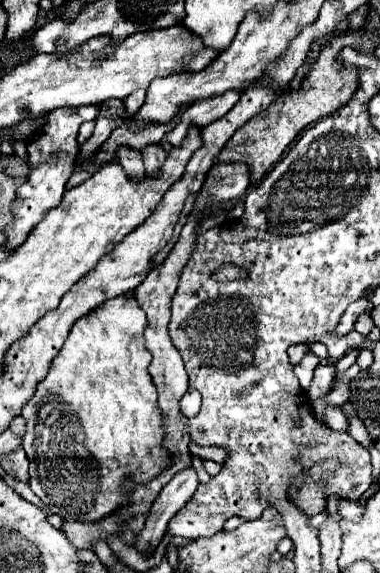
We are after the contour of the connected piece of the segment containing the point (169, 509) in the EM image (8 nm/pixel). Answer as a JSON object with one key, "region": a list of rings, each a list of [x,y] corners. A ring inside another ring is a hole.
{"region":[[[186,467],[170,479],[170,483],[156,497],[156,501],[150,509],[150,515],[146,519],[144,531],[138,533],[138,541],[134,547],[140,553],[142,553],[142,545],[146,545],[146,541],[150,541],[150,545],[158,545],[162,541],[168,521],[176,515],[176,511],[180,511],[186,505],[186,501],[192,497],[192,493],[196,491],[198,485],[199,479],[194,467]]]}

